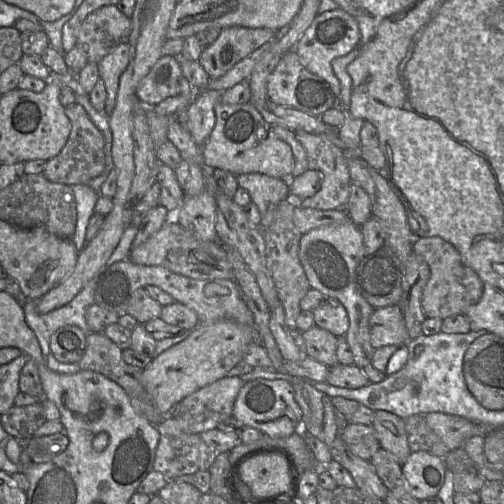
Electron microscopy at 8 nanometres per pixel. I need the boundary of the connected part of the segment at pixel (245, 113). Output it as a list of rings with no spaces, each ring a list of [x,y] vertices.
[[[220,101],[214,108],[216,121],[206,143],[201,148],[205,167],[210,170],[222,169],[234,175],[247,173],[261,173],[274,178],[289,180],[295,164],[294,156],[290,146],[278,138],[272,131],[260,112],[251,103],[229,105]]]

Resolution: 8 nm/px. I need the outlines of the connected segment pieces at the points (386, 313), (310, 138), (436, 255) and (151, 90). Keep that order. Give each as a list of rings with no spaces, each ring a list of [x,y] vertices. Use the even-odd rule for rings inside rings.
[[[400,305],[376,308],[370,317],[371,343],[377,349],[394,344],[407,344],[410,336]]]
[[[302,130],[295,131],[297,139],[301,142],[307,153],[308,169],[323,173],[320,190],[312,197],[297,201],[302,208],[317,210],[345,210],[350,196],[352,180],[349,174],[346,159],[340,146],[327,136],[308,133]]]
[[[441,237],[416,238],[412,247],[413,252],[427,262],[431,271],[422,296],[422,308],[426,317],[444,319],[458,314],[465,315],[483,293],[483,283],[476,272],[467,267],[458,250]]]
[[[162,56],[140,82],[136,96],[139,102],[147,107],[153,107],[169,97],[179,95],[179,80],[183,77],[182,69],[177,59],[172,56]]]

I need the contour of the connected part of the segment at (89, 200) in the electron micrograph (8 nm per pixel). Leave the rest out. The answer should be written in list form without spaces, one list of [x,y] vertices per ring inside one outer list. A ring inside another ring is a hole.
[[[74,185],[71,188],[75,196],[77,210],[77,224],[72,240],[77,251],[80,252],[86,245],[87,226],[101,194],[87,185]]]

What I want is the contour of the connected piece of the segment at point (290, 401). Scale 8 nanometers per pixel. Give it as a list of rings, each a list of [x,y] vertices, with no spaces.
[[[258,378],[245,382],[240,389],[232,415],[241,423],[270,437],[288,437],[301,429],[303,412],[295,399],[295,388],[290,381]]]

